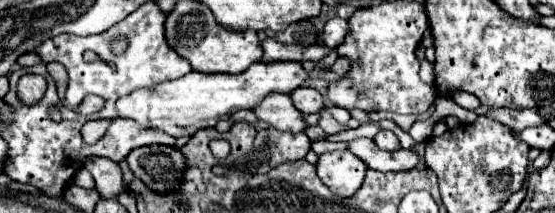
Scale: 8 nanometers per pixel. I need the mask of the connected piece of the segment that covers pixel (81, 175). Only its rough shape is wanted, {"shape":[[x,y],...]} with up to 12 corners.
{"shape":[[80,169],[74,183],[84,189],[94,189],[94,177],[88,169]]}

